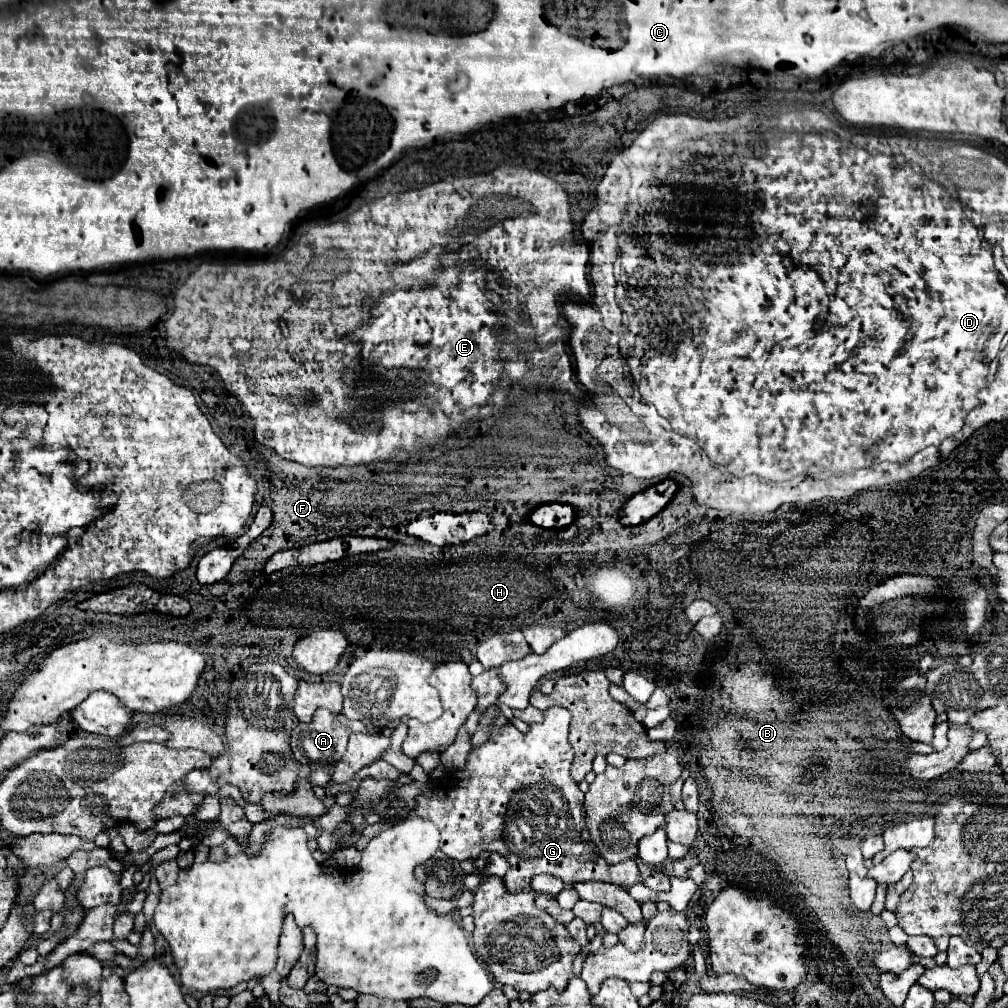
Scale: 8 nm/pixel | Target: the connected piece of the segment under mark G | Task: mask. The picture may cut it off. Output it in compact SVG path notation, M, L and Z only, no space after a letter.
M550 707L548 711L544 711L544 723L534 723L530 725L530 731L526 735L522 735L512 723L506 723L502 727L502 733L494 739L490 739L488 743L484 743L482 747L476 747L470 751L468 755L468 761L466 761L466 767L460 769L460 771L454 771L454 777L448 777L444 775L442 781L438 781L432 797L418 797L418 809L416 813L424 819L430 819L438 829L440 829L440 849L442 853L446 853L448 857L456 859L456 861L466 861L466 859L478 859L478 855L482 851L498 851L500 855L504 855L508 859L508 863L512 865L512 871L510 875L504 877L504 883L506 887L512 891L512 893L518 893L518 891L528 891L530 889L530 881L534 875L540 875L540 873L548 873L548 875L554 875L554 877L560 877L566 885L576 885L576 883L586 883L586 881L604 881L604 883L614 883L614 885L620 885L622 889L630 889L632 885L636 883L642 883L642 875L638 871L638 865L634 859L628 859L628 861L622 861L620 865L608 865L602 857L600 857L600 851L596 849L596 845L592 845L592 839L588 835L588 827L586 827L586 813L584 813L584 793L578 789L578 783L572 781L570 777L570 761L572 761L572 749L568 745L568 723L570 723L570 711L562 709L562 707Z

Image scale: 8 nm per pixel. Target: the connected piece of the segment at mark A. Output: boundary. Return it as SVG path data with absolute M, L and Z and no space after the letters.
M318 709L312 717L312 723L298 724L291 733L290 746L294 757L304 763L304 765L310 765L312 769L312 763L316 767L316 773L326 773L326 777L330 777L330 773L334 771L334 765L336 761L340 761L340 757L344 755L344 749L346 749L346 743L348 743L348 737L352 733L376 733L374 727L366 727L364 723L360 721L350 721L348 717L344 717L342 713L335 715L330 713L328 709Z

